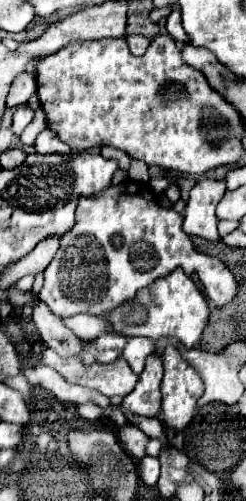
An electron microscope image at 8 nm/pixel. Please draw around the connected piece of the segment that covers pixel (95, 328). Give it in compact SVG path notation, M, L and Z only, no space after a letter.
M81 314L81 316L73 316L73 318L63 318L61 320L69 330L73 330L79 338L85 338L85 340L93 340L97 338L99 334L103 332L113 332L105 318L99 318L99 316L87 316L87 314Z

